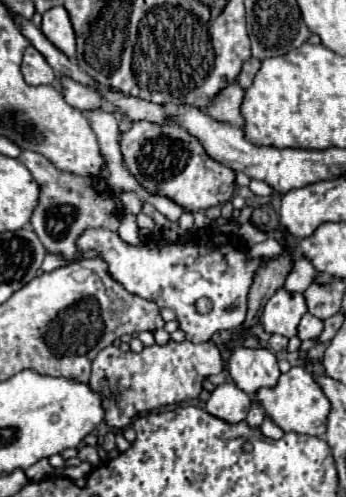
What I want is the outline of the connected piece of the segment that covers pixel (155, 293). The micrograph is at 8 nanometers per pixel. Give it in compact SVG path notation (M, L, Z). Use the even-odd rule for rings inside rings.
M88 229L84 233L80 233L78 241L78 251L86 253L86 251L96 251L100 259L104 259L104 263L108 265L108 275L112 275L112 279L116 279L128 293L140 295L142 299L154 301L158 307L168 307L176 313L176 321L180 325L180 329L186 333L186 339L192 343L202 343L208 341L216 331L228 331L228 329L236 329L244 323L246 319L246 299L248 299L248 291L252 287L252 275L256 275L256 267L260 267L260 259L266 257L256 257L256 259L248 259L246 257L246 249L236 243L224 243L220 247L214 247L208 235L200 235L200 237L192 237L186 243L172 243L164 237L148 237L144 239L140 245L130 245L126 241L120 239L118 233L110 231L110 229ZM200 297L208 297L212 299L212 311L210 315L200 315L194 307L196 299Z

